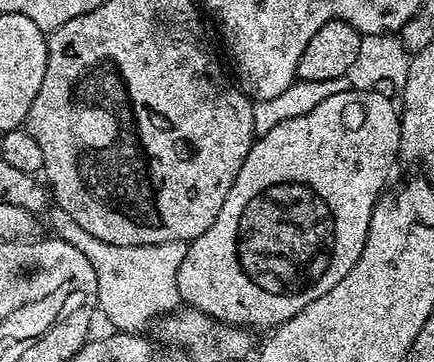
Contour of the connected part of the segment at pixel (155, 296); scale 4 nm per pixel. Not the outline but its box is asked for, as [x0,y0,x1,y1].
[47,207,187,333]

